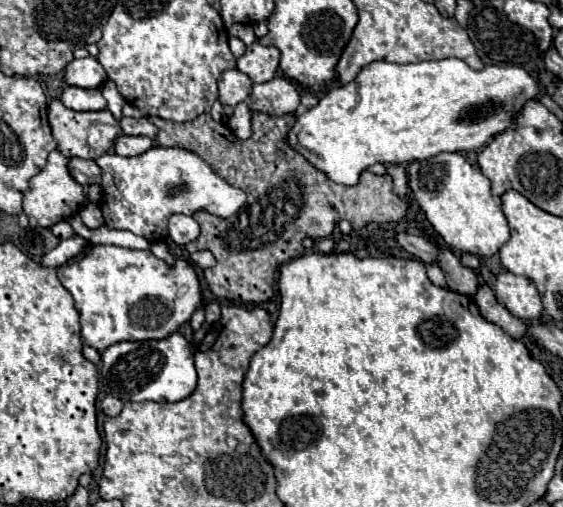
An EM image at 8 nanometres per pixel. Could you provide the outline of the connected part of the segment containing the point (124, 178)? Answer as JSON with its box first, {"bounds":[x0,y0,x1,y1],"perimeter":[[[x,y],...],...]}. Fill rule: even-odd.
{"bounds":[96,146,246,242],"perimeter":[[[152,146],[150,150],[146,150],[140,156],[132,156],[132,158],[124,158],[118,154],[104,154],[96,160],[96,164],[102,168],[102,214],[106,220],[108,228],[116,228],[116,230],[130,230],[132,234],[138,234],[142,238],[146,238],[148,242],[160,242],[166,240],[168,230],[166,230],[166,222],[170,218],[170,214],[186,214],[192,216],[198,210],[210,212],[214,216],[220,218],[230,218],[232,214],[236,214],[240,210],[240,206],[246,202],[246,194],[240,188],[234,188],[232,184],[228,184],[220,174],[216,174],[210,164],[206,160],[202,160],[196,152],[182,148],[182,146],[172,146],[172,148],[164,148],[164,146]]]}

